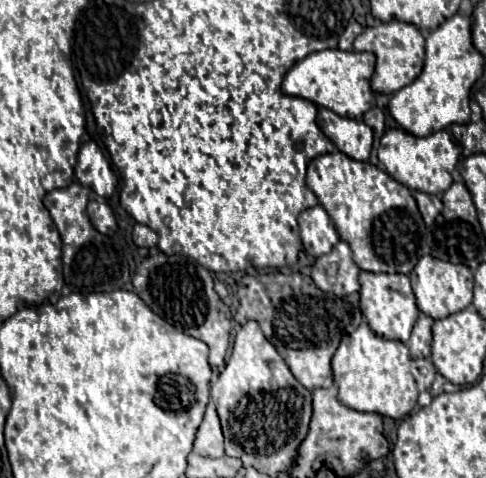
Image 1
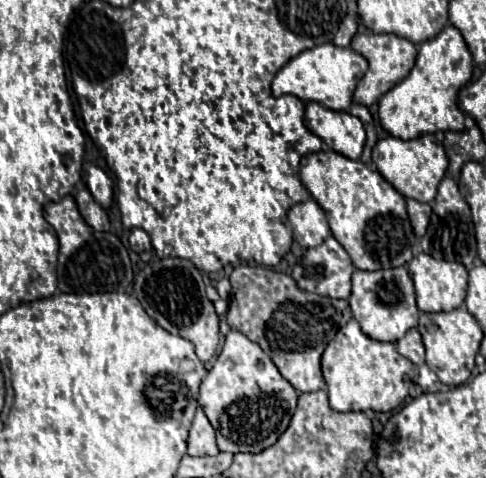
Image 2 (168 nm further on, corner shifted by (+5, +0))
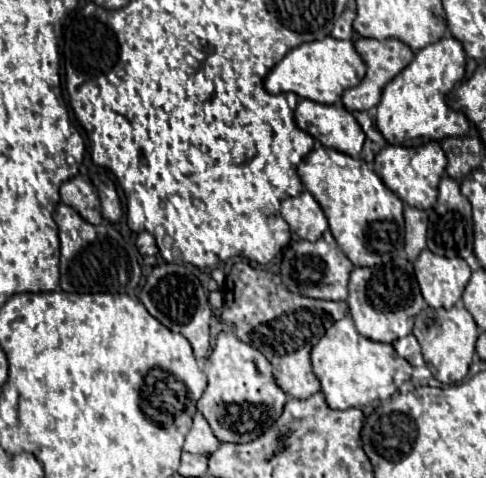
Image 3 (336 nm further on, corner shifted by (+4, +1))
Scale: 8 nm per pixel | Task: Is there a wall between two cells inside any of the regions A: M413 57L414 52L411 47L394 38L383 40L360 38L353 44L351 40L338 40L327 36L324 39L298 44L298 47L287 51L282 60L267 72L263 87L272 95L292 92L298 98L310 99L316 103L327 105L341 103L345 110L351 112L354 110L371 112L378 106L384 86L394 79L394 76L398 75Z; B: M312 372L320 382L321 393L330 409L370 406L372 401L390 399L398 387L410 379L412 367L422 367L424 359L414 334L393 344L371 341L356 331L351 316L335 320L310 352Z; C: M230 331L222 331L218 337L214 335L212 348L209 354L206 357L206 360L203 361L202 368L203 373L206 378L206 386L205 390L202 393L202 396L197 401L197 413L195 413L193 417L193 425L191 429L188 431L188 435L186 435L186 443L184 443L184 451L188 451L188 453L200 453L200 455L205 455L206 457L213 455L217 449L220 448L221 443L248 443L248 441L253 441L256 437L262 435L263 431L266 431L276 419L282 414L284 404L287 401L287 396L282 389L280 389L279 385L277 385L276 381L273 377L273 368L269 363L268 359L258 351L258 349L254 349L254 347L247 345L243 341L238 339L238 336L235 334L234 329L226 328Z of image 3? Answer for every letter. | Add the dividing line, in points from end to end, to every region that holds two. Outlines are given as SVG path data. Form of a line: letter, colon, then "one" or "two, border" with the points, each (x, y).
A: two, border (354, 44), (365, 64), (365, 72), (358, 84), (350, 86), (341, 95), (340, 102)
B: two, border (393, 344), (393, 348), (412, 366)
C: two, border (197, 412), (203, 416), (215, 438), (220, 443)

